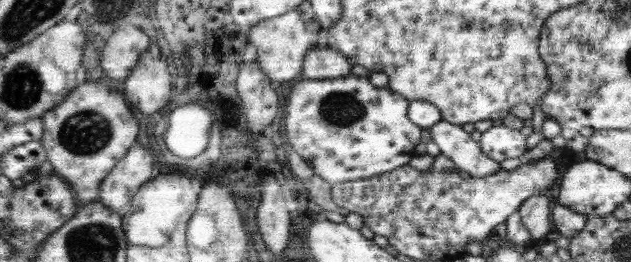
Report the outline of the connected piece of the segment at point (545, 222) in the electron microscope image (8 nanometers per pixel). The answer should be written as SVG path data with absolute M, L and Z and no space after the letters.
M534 194L517 210L522 224L530 232L533 240L550 239L553 236L554 222L551 220L550 201L544 194Z

